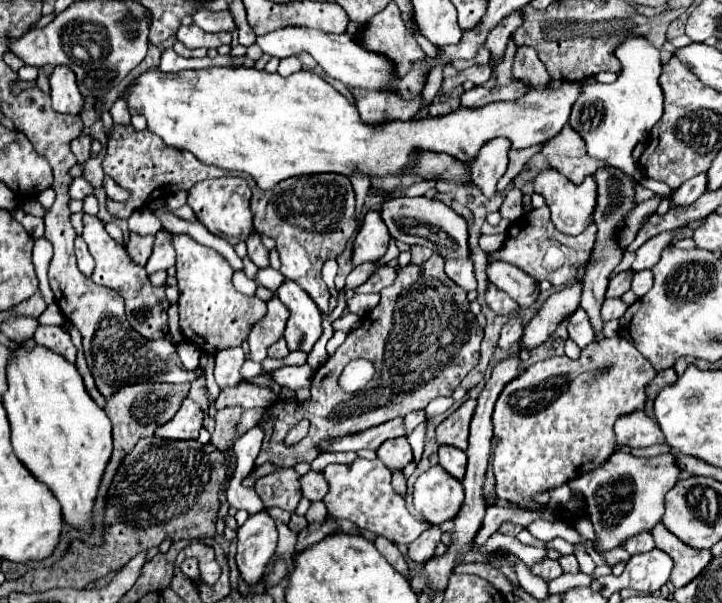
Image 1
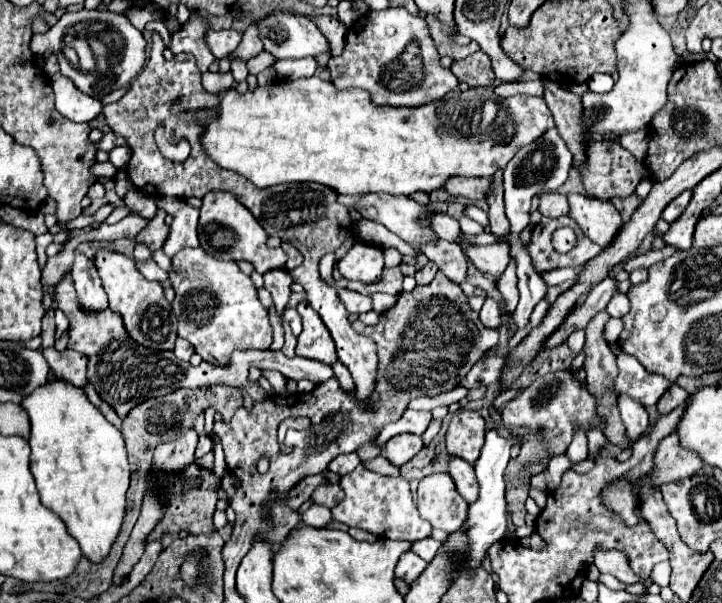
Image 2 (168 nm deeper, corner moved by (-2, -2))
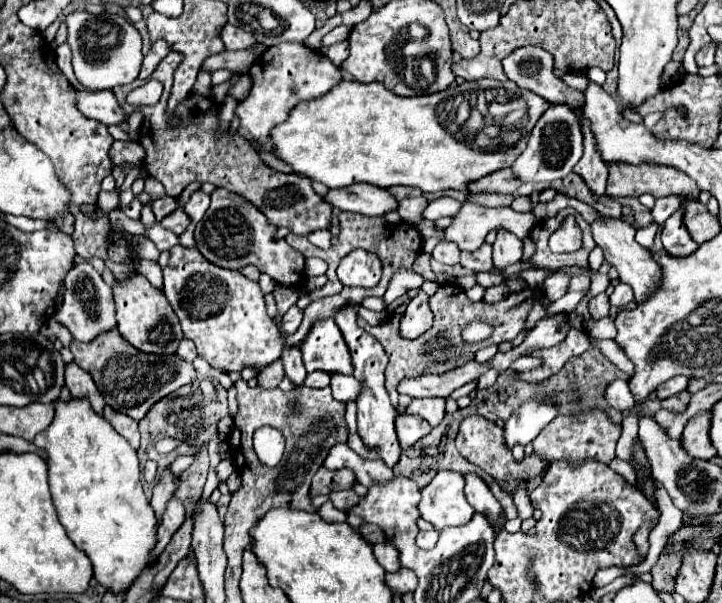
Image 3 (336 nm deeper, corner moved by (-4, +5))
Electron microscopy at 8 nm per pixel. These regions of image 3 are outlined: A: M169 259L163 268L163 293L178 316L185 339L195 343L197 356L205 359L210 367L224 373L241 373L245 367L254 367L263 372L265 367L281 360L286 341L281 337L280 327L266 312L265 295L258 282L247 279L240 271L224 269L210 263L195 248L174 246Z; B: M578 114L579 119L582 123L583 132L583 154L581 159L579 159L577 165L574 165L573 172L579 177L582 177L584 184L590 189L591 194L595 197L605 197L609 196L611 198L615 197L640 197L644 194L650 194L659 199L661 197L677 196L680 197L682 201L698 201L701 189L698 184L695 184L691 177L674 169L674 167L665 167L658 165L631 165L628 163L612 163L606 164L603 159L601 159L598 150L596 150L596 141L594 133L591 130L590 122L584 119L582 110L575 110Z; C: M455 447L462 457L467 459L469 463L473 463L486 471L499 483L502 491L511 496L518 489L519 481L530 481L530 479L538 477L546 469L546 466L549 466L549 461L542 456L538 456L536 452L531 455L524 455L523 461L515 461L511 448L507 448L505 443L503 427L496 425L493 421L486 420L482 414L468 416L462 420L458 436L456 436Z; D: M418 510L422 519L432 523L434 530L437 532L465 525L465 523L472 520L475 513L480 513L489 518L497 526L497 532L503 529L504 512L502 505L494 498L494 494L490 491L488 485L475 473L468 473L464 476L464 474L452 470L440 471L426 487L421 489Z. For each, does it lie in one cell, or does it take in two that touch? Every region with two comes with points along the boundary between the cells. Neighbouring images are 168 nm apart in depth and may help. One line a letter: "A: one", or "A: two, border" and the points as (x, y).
A: one
B: two, border (608, 164), (605, 187), (607, 195)
C: one
D: two, border (465, 476), (464, 496), (475, 512)

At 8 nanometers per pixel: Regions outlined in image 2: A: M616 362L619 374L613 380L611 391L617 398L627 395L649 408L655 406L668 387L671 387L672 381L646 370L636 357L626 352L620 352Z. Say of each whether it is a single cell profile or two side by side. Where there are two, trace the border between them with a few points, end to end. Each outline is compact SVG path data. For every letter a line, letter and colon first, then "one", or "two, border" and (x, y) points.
A: one

